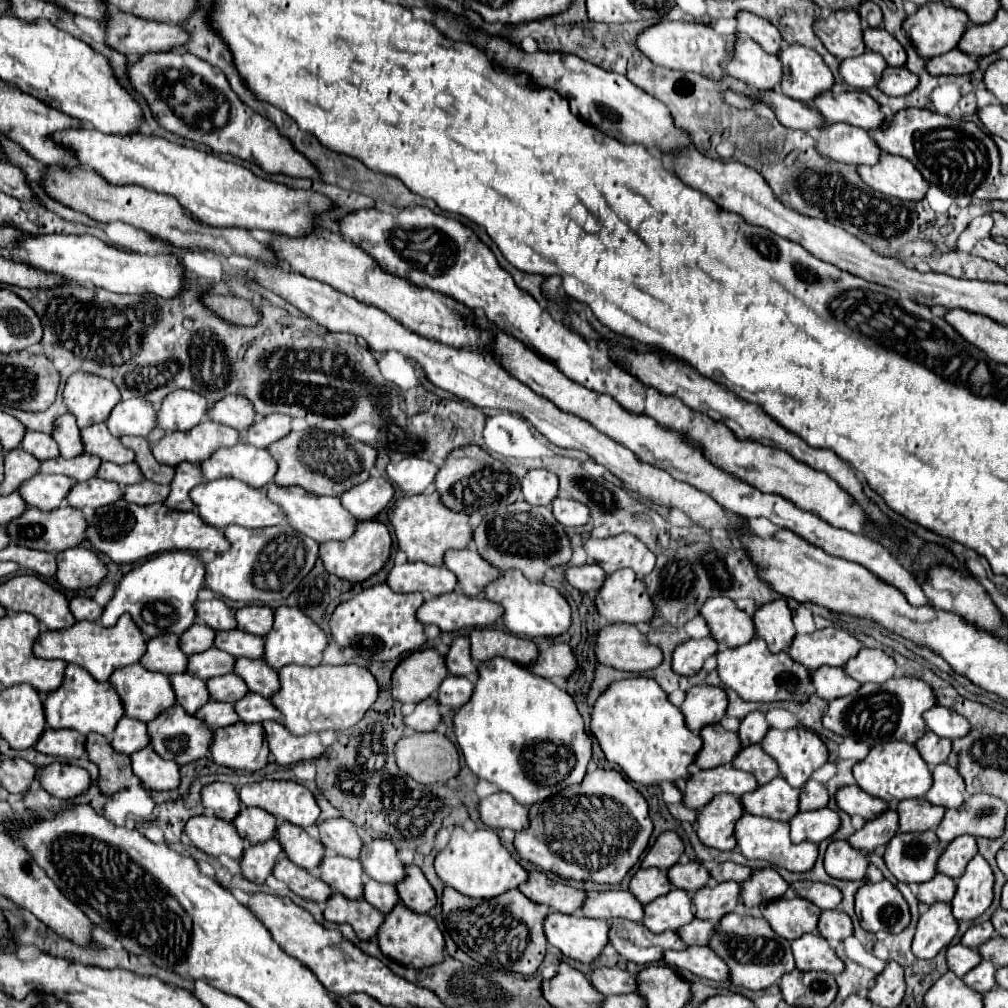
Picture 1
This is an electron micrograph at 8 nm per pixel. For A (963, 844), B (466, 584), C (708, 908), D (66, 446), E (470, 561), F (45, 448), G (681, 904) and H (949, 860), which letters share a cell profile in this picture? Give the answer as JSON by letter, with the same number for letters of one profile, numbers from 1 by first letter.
{"A":1,"B":2,"C":3,"D":4,"E":2,"F":5,"G":6,"H":1}

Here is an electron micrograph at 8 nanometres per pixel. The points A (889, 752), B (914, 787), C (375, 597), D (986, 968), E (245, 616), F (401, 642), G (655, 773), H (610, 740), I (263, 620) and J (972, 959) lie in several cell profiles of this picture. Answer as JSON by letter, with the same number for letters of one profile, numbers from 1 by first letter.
{"A":1,"B":1,"C":2,"D":3,"E":4,"F":2,"G":5,"H":5,"I":4,"J":6}

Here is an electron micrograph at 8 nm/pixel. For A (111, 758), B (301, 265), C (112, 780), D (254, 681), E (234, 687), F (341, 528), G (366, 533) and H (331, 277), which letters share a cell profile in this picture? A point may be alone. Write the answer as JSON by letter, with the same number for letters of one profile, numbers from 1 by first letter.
{"A":1,"B":2,"C":1,"D":3,"E":4,"F":5,"G":6,"H":2}

